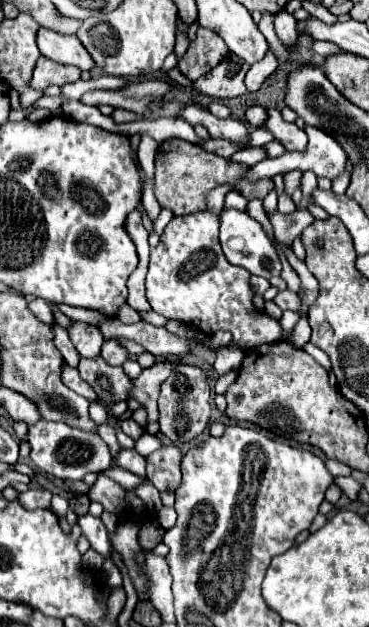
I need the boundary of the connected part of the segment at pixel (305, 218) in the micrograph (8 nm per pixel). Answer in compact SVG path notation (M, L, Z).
M304 207L296 209L290 215L282 215L282 213L274 211L268 215L268 219L274 227L274 235L278 235L278 241L284 247L292 247L292 241L314 221L314 217Z

